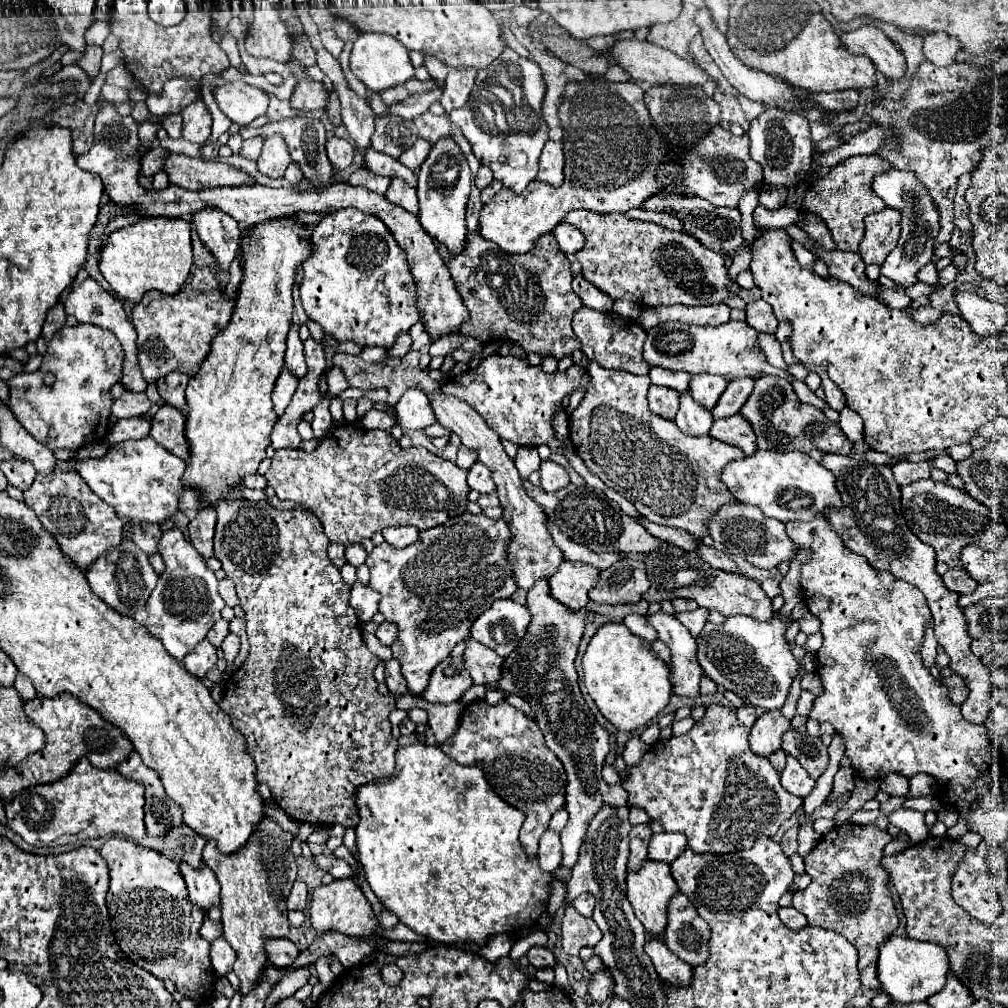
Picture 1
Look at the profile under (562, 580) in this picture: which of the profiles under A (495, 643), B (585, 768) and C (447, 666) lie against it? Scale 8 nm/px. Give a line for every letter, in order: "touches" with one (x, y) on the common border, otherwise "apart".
A: apart
B: touches (559, 601)
C: apart

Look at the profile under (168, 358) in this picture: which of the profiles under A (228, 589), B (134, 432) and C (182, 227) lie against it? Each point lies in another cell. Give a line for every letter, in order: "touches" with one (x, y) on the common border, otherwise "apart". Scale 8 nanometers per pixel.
A: apart
B: apart
C: touches (162, 291)

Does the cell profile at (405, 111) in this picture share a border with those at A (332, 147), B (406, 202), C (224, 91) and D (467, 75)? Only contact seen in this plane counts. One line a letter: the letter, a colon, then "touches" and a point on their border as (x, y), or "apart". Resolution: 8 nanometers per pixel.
A: apart
B: apart
C: apart
D: touches (442, 91)

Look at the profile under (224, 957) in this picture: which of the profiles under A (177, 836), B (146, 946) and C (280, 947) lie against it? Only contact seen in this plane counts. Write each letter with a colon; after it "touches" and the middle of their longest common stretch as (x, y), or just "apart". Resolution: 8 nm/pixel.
A: apart
B: touches (210, 959)
C: apart

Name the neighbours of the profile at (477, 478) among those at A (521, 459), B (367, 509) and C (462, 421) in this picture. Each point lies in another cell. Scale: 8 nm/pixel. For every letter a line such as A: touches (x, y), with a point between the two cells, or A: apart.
A: apart
B: touches (467, 480)
C: touches (490, 470)

